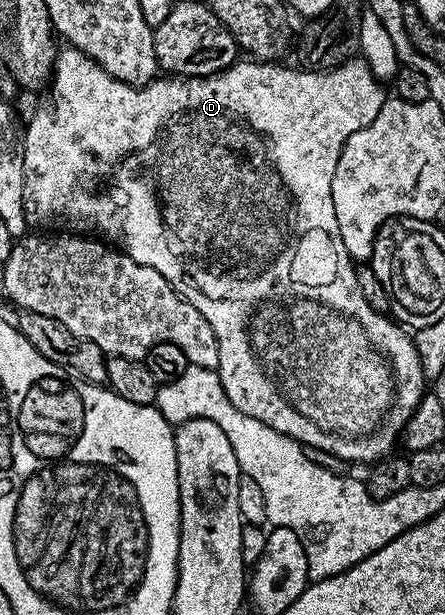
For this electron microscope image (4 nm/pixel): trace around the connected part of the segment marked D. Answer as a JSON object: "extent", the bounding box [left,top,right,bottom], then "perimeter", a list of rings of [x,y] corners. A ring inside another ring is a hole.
{"extent":[23,47,426,463],"perimeter":[[[64,47],[57,52],[54,68],[50,74],[50,90],[52,89],[52,106],[49,109],[40,109],[23,130],[24,138],[24,218],[29,227],[36,231],[63,231],[68,235],[95,235],[108,243],[115,243],[123,252],[127,253],[130,259],[142,263],[146,267],[154,267],[162,279],[166,279],[174,287],[174,291],[184,297],[201,315],[210,323],[214,335],[218,339],[218,370],[220,382],[226,391],[226,399],[242,411],[242,415],[250,415],[250,419],[258,419],[274,431],[285,433],[287,437],[293,437],[305,447],[321,449],[330,455],[340,457],[344,461],[353,463],[375,463],[391,454],[392,449],[401,440],[402,434],[407,430],[408,420],[412,418],[413,411],[418,407],[420,398],[426,392],[426,378],[422,371],[420,356],[416,350],[416,343],[413,334],[405,326],[397,323],[391,316],[374,311],[366,299],[363,298],[362,291],[359,290],[356,269],[349,253],[342,251],[340,243],[340,232],[338,231],[338,215],[334,215],[334,199],[332,198],[332,184],[334,183],[334,171],[338,167],[338,159],[342,155],[342,147],[354,131],[362,131],[370,123],[374,123],[374,115],[382,111],[386,100],[384,94],[385,86],[370,71],[370,67],[362,59],[349,59],[343,65],[337,65],[335,69],[322,69],[319,71],[309,71],[307,68],[287,69],[284,63],[265,63],[257,59],[237,60],[235,64],[220,73],[212,73],[207,77],[189,77],[187,79],[179,75],[164,75],[159,79],[153,79],[147,85],[128,85],[124,81],[114,79],[104,68],[94,59],[90,59],[82,51],[71,47]]]}

